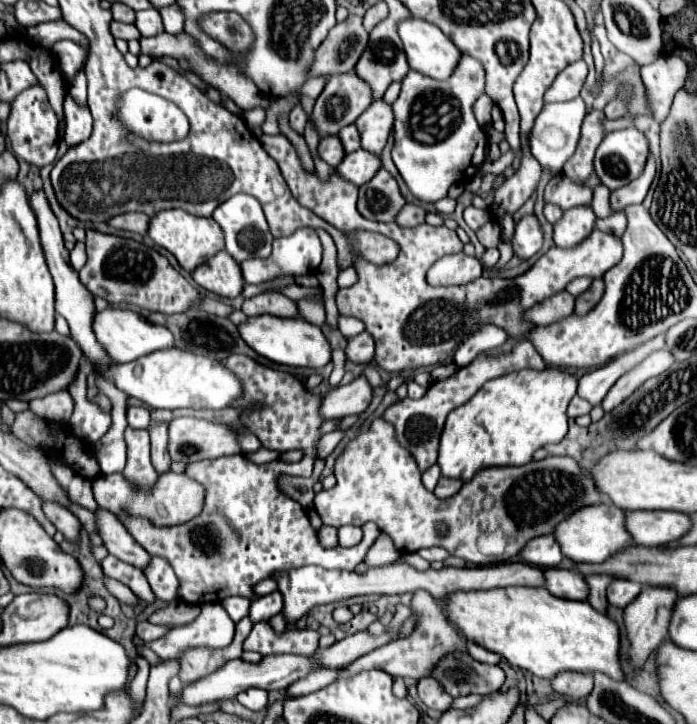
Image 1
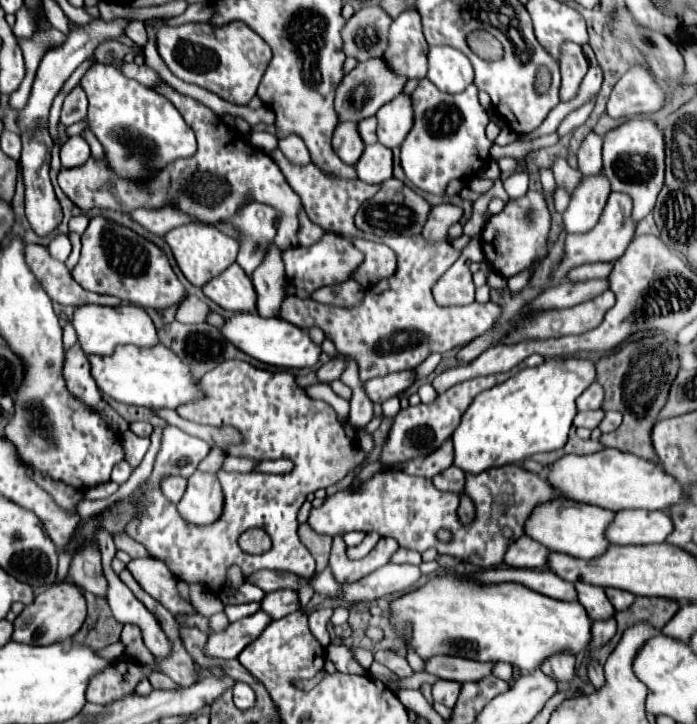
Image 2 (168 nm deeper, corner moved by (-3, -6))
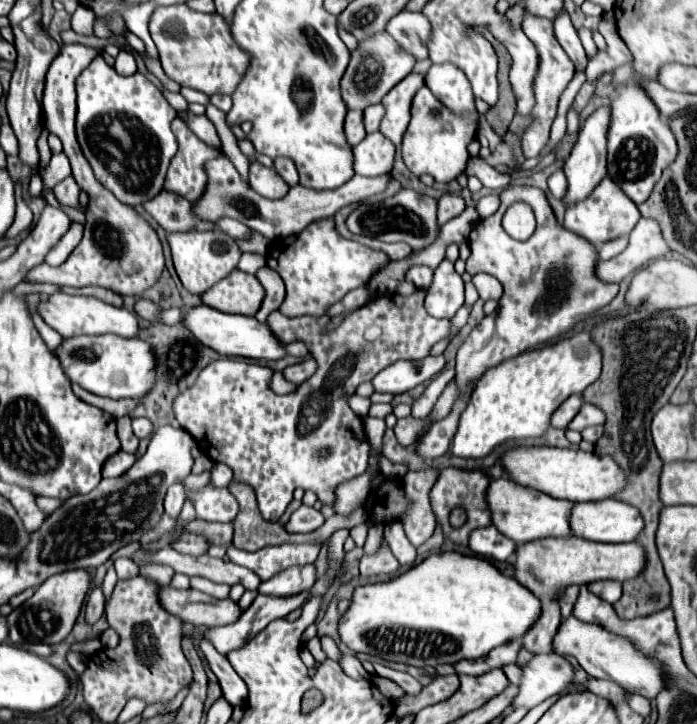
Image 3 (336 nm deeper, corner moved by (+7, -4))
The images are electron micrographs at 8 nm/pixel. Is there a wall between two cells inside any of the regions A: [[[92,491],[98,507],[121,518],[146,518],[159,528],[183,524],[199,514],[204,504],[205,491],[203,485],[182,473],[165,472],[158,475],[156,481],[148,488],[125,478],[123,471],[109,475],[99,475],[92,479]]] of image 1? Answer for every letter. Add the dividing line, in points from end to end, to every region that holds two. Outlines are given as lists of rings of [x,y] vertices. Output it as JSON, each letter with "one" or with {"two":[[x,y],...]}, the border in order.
{"A":"one"}

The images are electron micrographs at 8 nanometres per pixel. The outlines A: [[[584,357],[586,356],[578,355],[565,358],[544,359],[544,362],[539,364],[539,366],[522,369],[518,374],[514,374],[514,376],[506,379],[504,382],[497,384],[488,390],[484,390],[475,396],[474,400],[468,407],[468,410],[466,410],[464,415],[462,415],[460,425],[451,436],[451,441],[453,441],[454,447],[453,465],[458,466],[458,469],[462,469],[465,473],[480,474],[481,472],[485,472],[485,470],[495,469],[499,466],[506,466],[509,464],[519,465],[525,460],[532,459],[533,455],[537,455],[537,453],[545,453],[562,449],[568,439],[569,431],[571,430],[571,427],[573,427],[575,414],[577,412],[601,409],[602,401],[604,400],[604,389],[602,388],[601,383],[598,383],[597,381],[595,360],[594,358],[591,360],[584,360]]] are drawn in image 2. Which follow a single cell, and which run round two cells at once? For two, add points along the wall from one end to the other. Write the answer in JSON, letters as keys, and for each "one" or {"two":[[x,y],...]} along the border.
{"A":{"two":[[596,381],[576,399],[577,411]]}}

